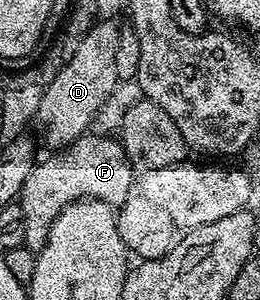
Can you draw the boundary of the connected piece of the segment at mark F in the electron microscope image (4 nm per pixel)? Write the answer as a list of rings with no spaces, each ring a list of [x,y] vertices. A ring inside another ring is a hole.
[[[86,134],[73,144],[54,151],[54,156],[38,159],[27,182],[23,182],[19,207],[23,226],[24,247],[34,254],[41,253],[48,241],[49,228],[59,218],[60,212],[80,200],[100,200],[105,204],[120,206],[135,179],[134,165],[120,139]]]

